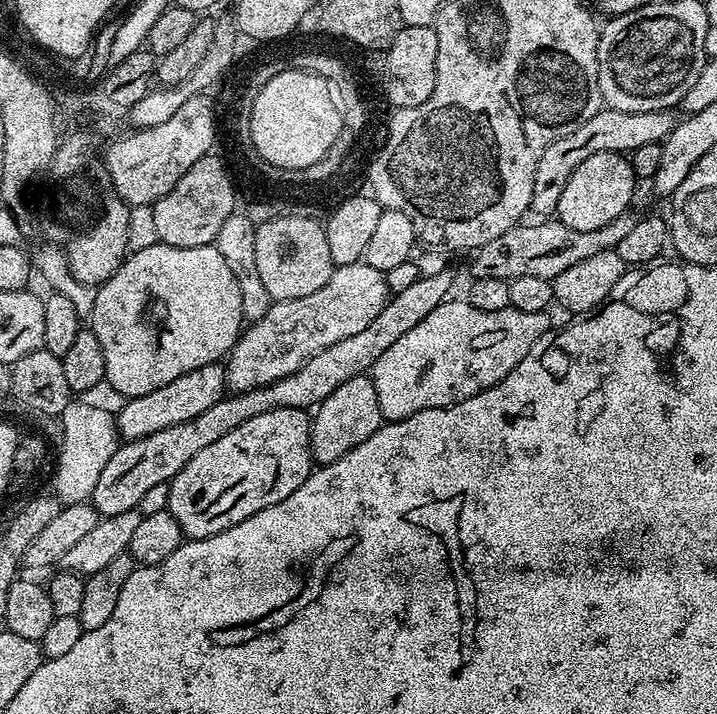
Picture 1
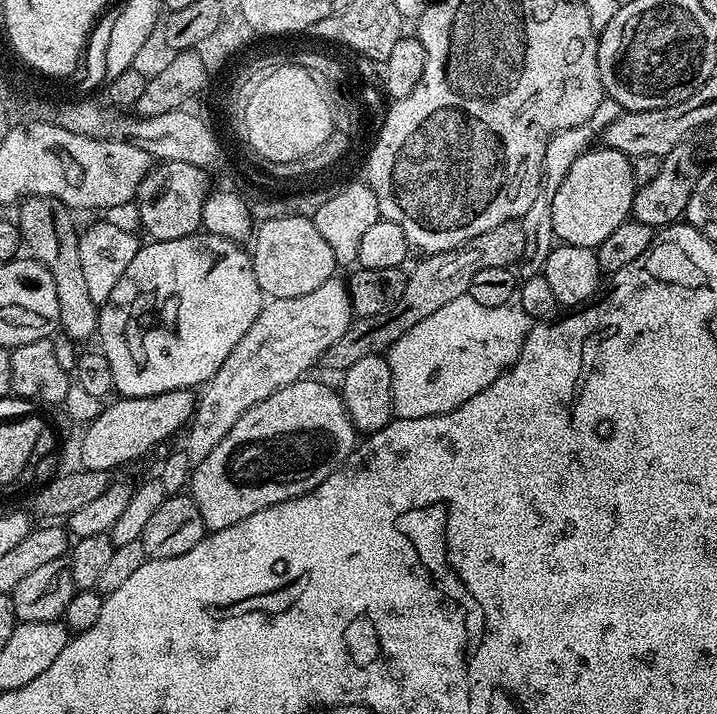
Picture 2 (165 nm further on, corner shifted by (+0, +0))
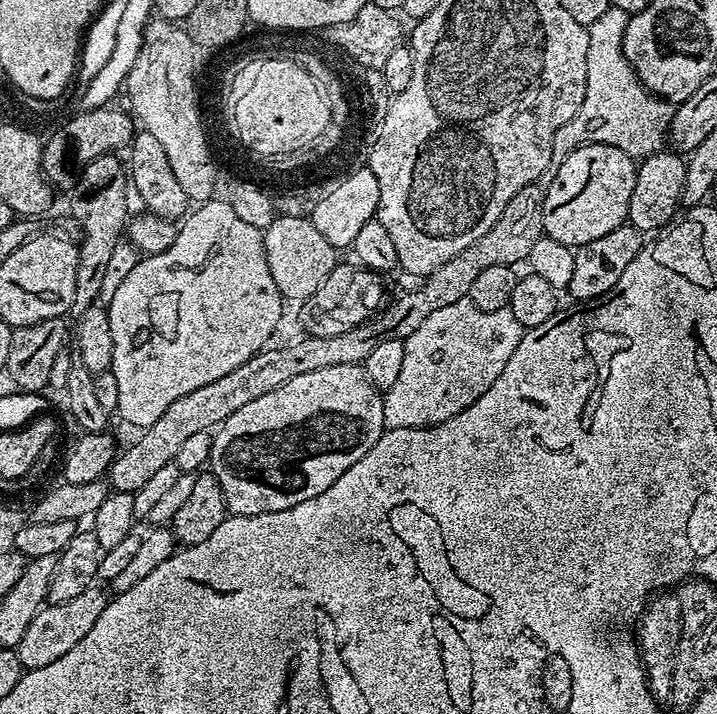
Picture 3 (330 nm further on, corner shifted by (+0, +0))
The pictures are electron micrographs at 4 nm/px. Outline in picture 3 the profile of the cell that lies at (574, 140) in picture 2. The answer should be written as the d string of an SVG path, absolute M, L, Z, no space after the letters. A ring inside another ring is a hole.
M615 6L593 24L587 25L586 46L586 98L578 106L578 114L554 134L552 143L553 165L560 164L575 148L584 144L609 144L618 146L633 158L643 158L661 151L672 123L673 105L657 98L645 88L634 74L624 53L624 35L629 13Z

